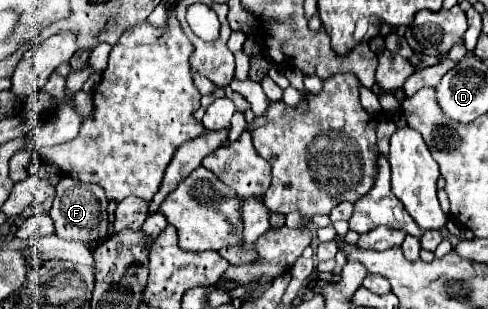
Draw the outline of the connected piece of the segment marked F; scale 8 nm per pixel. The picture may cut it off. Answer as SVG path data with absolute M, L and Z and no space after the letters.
M64 176L56 184L56 196L50 210L50 218L56 226L56 236L62 240L78 240L78 242L90 242L100 244L108 236L108 200L100 186L86 184L76 178Z

